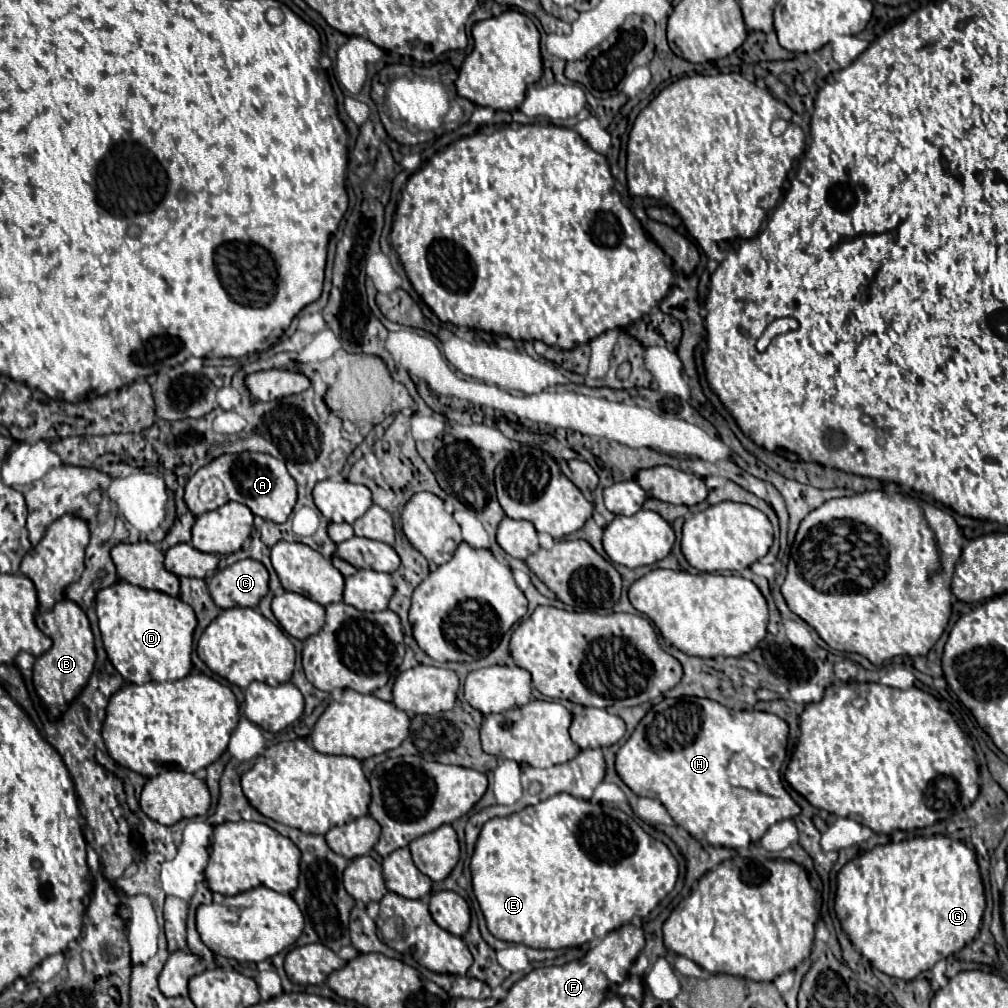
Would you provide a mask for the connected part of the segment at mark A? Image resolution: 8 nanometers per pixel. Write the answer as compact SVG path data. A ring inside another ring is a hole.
M224 453L220 457L216 457L216 461L210 461L208 465L200 467L190 481L186 483L186 493L184 493L184 501L190 507L190 511L194 515L202 515L206 511L212 511L216 507L220 507L218 503L204 503L198 497L198 487L210 479L210 477L218 477L224 483L224 491L226 491L226 499L228 501L236 501L246 505L254 515L274 521L274 523L286 523L286 519L290 517L294 505L296 505L296 481L294 477L288 473L284 461L268 455L268 453Z

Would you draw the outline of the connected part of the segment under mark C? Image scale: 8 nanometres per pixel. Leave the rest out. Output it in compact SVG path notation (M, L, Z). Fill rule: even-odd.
M242 559L216 571L208 581L208 589L220 609L232 609L238 605L258 607L260 599L268 593L268 579L268 571L260 561Z

